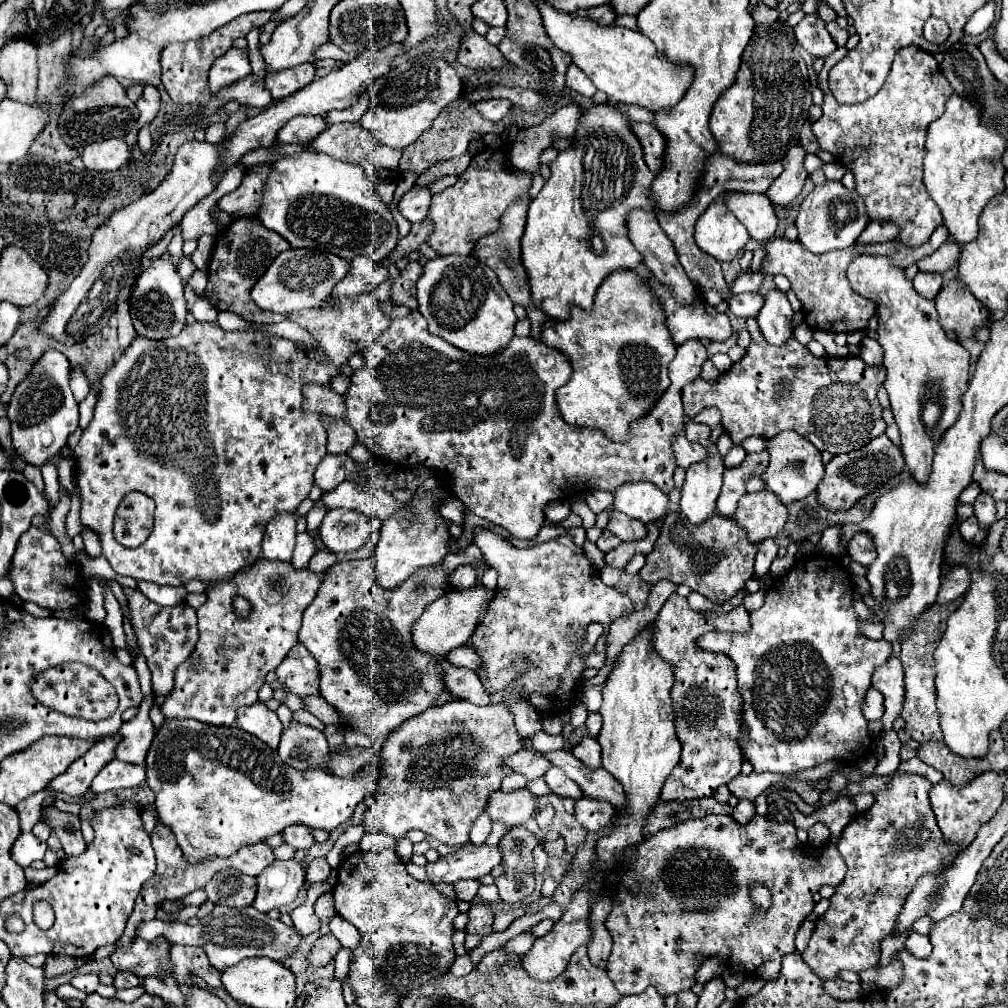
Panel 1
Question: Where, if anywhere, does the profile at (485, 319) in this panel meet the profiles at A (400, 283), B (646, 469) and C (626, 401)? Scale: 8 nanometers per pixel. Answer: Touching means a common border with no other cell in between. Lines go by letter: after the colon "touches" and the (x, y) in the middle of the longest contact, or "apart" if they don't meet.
A: touches (415, 288)
B: touches (457, 346)
C: apart

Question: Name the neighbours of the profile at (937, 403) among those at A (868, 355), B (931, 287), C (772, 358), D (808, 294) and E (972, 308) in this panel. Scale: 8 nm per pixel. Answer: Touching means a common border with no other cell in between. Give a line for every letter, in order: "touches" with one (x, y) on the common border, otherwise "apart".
A: touches (882, 350)
B: touches (920, 294)
C: touches (886, 373)
D: touches (854, 289)
E: touches (937, 317)

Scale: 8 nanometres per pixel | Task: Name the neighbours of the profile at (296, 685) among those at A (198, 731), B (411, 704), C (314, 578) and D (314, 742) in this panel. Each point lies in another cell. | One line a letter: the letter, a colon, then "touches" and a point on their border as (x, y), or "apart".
A: apart
B: touches (314, 660)
C: touches (285, 656)
D: apart

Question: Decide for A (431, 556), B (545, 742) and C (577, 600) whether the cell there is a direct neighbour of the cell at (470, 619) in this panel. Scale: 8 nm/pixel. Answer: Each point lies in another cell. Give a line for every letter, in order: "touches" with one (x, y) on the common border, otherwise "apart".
A: apart
B: apart
C: touches (473, 632)

